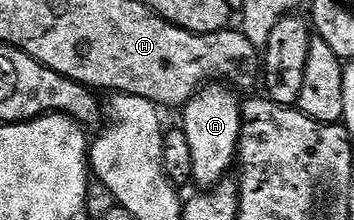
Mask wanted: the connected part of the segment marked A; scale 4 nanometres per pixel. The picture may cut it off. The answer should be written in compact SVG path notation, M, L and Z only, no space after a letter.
M206 83L180 110L180 129L187 135L191 146L192 184L197 187L212 187L226 180L237 160L237 144L241 134L242 98L237 98L228 84Z

